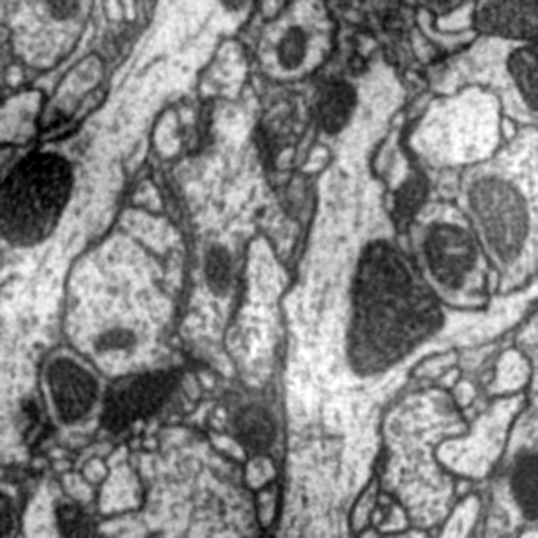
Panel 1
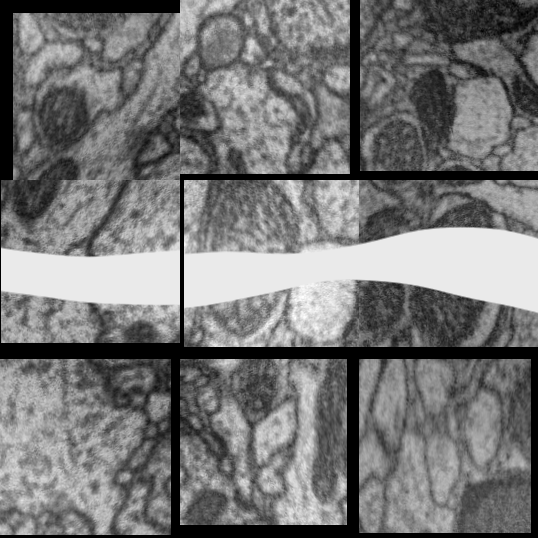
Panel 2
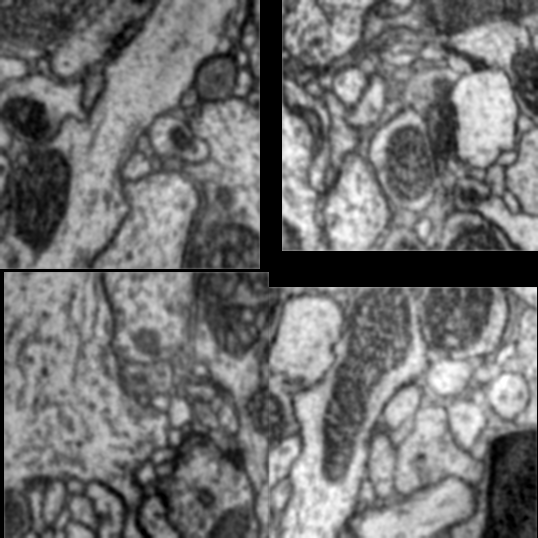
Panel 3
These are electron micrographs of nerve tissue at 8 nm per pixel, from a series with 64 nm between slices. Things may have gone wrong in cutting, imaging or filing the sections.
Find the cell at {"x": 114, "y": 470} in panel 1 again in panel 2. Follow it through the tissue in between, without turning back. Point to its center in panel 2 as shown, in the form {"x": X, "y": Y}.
{"x": 129, "y": 521}

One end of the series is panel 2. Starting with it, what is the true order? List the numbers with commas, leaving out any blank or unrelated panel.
2, 3, 1

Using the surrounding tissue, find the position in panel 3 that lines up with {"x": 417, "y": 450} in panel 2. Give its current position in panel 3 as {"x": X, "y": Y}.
{"x": 436, "y": 417}

